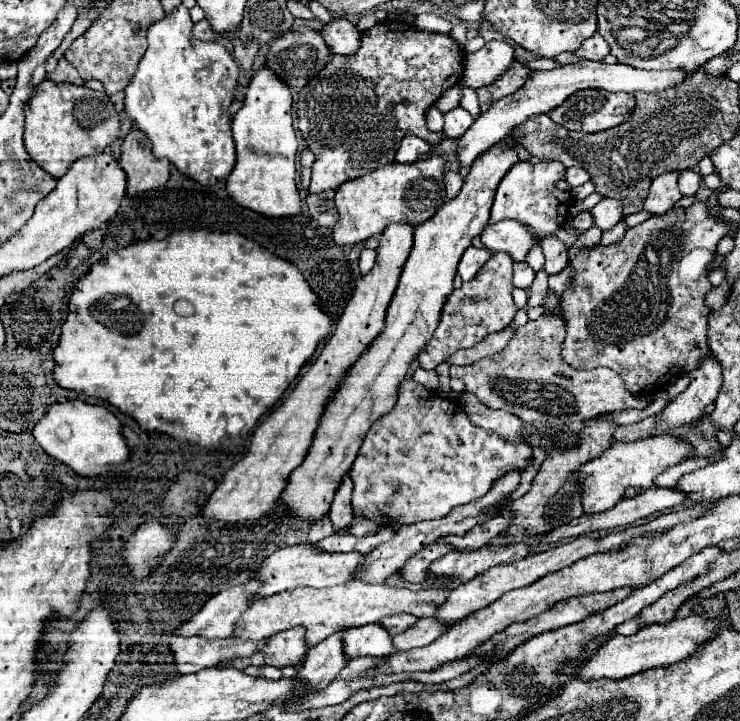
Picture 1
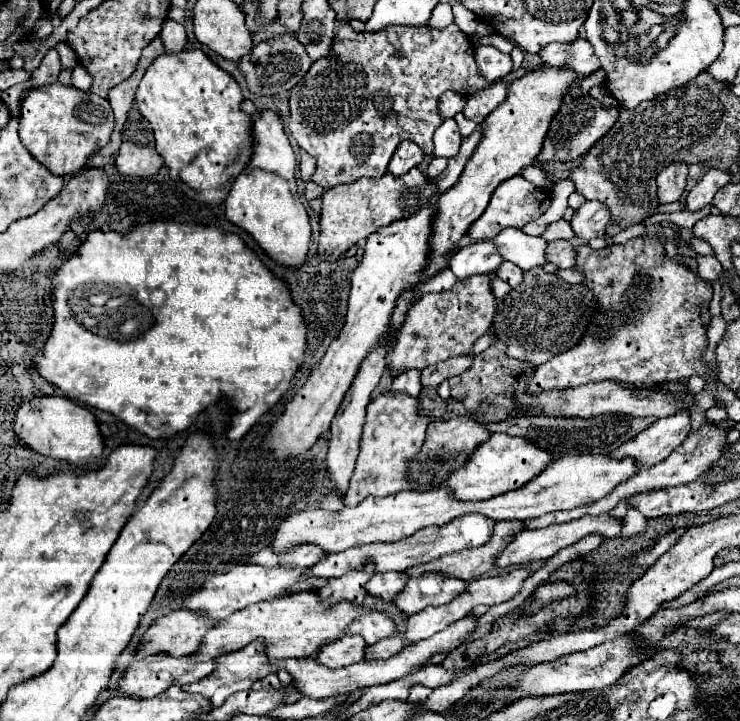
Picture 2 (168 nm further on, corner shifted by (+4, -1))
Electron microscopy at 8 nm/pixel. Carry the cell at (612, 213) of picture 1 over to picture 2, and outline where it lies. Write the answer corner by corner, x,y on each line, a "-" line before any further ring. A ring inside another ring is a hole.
586,201
572,217
570,221
572,231
578,239
590,241
594,237
602,237
604,229
608,225
608,209
602,207
602,203

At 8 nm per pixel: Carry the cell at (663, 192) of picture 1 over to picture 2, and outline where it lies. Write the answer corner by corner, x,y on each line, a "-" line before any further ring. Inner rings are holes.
678,161
678,163
664,167
658,175
658,199
662,203
678,201
684,193
686,177
688,177
688,165
686,163

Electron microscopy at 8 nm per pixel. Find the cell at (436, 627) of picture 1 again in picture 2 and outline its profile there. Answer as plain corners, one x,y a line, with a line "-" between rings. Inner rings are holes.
392,635
392,637
386,637
386,639
366,647
364,659
388,659
388,657
396,655
396,651
400,651
402,647
404,647
402,635

